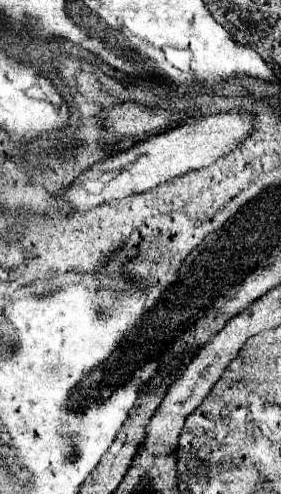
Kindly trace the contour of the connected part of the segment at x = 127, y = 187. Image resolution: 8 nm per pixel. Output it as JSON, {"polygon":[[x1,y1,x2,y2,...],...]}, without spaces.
{"polygon":[[219,114,219,116,209,116,197,122,183,124,179,128,171,128,163,134,151,136,131,146,121,154,115,154,113,158,109,158,99,166,93,166,89,172,79,176,69,186,65,198,71,200,71,208,75,210,89,210,93,206,99,206,115,198,125,198,131,194,145,192,179,174,213,164,219,156,239,146,245,140,245,136,249,136,251,132,253,132,253,120,245,114]]}

